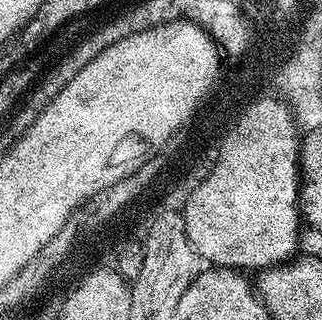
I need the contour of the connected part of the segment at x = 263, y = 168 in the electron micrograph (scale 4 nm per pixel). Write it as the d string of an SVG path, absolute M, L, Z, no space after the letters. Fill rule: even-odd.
M274 102L253 106L235 134L227 138L219 170L191 199L189 240L200 259L212 267L262 272L296 253L299 222L301 226L301 156L295 153L291 117Z

